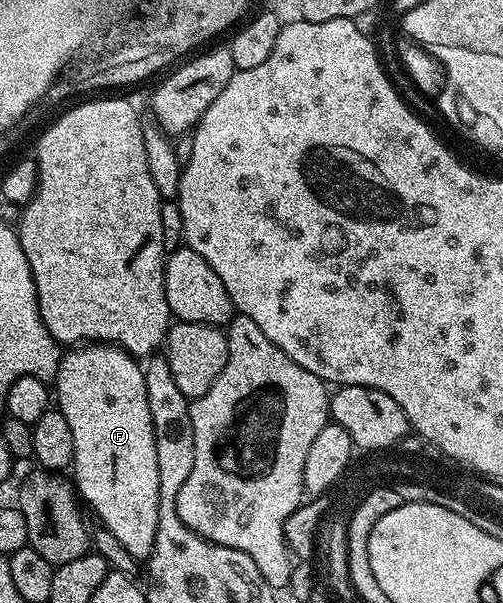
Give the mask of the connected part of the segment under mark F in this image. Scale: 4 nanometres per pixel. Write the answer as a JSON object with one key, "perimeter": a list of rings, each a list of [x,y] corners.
{"perimeter":[[[86,342],[63,355],[58,376],[52,382],[57,411],[68,418],[74,439],[72,480],[77,495],[88,508],[90,503],[91,510],[102,519],[101,527],[107,528],[139,562],[154,551],[160,506],[156,438],[142,369],[135,357],[115,344]]]}

